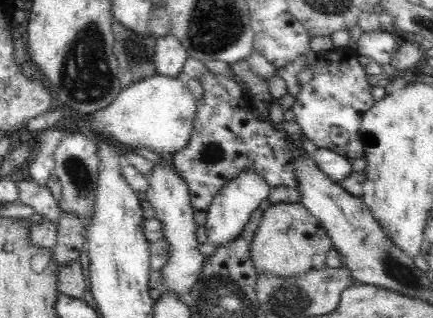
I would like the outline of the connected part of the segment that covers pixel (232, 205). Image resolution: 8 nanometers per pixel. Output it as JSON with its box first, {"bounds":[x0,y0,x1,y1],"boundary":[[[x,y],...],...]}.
{"bounds":[204,169,271,245],"boundary":[[[243,169],[237,173],[237,177],[227,181],[227,184],[217,191],[217,195],[214,195],[214,200],[209,206],[204,225],[209,236],[209,243],[221,245],[221,243],[233,241],[241,233],[242,227],[247,225],[251,211],[257,209],[261,201],[268,197],[270,189],[271,186],[263,179],[263,176],[257,175],[257,172],[252,169]]]}

